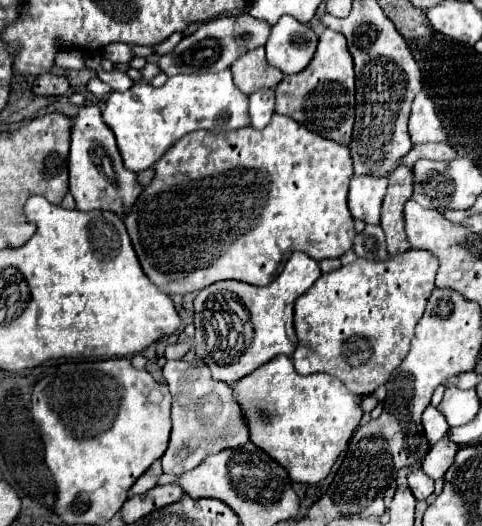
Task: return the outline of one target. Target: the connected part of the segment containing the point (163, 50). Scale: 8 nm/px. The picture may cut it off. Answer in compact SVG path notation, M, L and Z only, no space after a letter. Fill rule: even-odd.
M173 34L173 36L169 36L165 42L161 42L159 46L155 46L155 52L157 52L157 54L169 54L169 52L181 42L181 38L183 38L183 34Z

